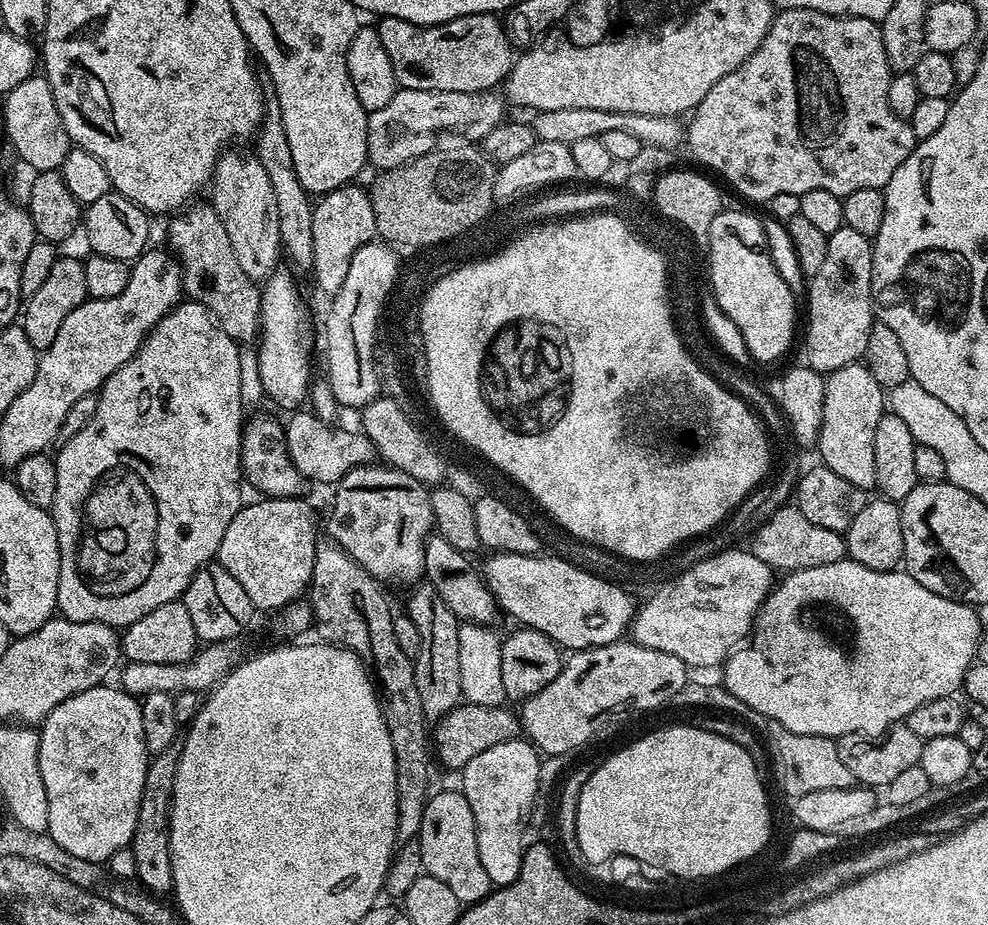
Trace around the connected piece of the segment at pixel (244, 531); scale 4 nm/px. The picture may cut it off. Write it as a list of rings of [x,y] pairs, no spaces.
[[[260,498],[257,504],[245,503],[240,512],[234,514],[230,526],[226,526],[226,534],[222,534],[222,546],[218,546],[216,560],[234,574],[242,590],[246,590],[253,609],[260,611],[261,608],[268,614],[305,595],[314,574],[317,539],[316,520],[304,498]]]

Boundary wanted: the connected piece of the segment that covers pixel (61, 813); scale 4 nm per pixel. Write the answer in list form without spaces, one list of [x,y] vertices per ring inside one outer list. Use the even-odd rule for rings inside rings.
[[[99,686],[86,690],[84,693],[74,694],[73,697],[66,698],[60,705],[54,706],[53,710],[39,725],[40,745],[38,746],[38,766],[42,774],[42,786],[46,786],[46,802],[50,806],[50,818],[48,819],[47,835],[62,846],[74,858],[82,858],[91,864],[103,865],[118,850],[129,847],[134,838],[134,826],[138,822],[138,806],[142,802],[142,786],[146,782],[146,770],[150,753],[144,741],[144,731],[142,730],[142,710],[141,701],[137,697],[125,692],[119,686],[106,688]]]

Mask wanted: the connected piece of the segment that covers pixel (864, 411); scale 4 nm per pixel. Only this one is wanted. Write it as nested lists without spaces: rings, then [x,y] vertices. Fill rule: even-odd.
[[[857,362],[847,364],[838,370],[827,373],[824,381],[824,409],[822,410],[822,426],[818,449],[823,467],[834,470],[834,474],[842,474],[846,482],[854,482],[854,486],[865,490],[876,488],[874,474],[874,430],[878,430],[878,422],[886,415],[886,392],[878,382],[874,382],[874,374],[870,374],[867,364]]]

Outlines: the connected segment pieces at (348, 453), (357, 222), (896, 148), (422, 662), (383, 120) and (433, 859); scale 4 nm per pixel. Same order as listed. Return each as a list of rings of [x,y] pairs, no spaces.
[[[297,410],[289,415],[284,424],[284,445],[290,462],[305,481],[316,484],[335,485],[346,473],[355,468],[373,463],[372,443],[364,437],[363,431],[347,432],[344,428],[332,428],[331,423],[319,420],[311,410]]]
[[[359,183],[343,184],[333,192],[323,193],[315,201],[312,209],[312,229],[314,230],[314,262],[311,275],[316,276],[316,284],[327,294],[334,294],[346,282],[350,270],[350,258],[364,244],[377,239],[372,197],[359,188]]]
[[[786,8],[775,13],[770,30],[766,38],[762,38],[758,50],[754,50],[754,54],[750,54],[746,62],[738,66],[738,70],[730,70],[726,78],[714,82],[713,88],[706,93],[706,98],[702,98],[702,102],[698,102],[698,106],[692,109],[692,121],[686,124],[686,144],[688,140],[689,150],[705,164],[705,169],[713,168],[708,170],[717,177],[725,176],[748,200],[767,202],[774,198],[774,194],[794,194],[801,197],[810,190],[830,190],[830,194],[841,198],[849,196],[854,190],[883,190],[887,188],[890,178],[894,178],[894,170],[898,170],[898,166],[902,166],[902,162],[910,158],[918,143],[911,123],[890,110],[888,87],[893,75],[886,58],[886,46],[882,46],[882,34],[877,21],[857,16],[831,16],[809,8]]]
[[[421,582],[415,585],[408,594],[406,615],[410,618],[410,622],[414,622],[420,639],[420,649],[414,657],[418,698],[422,698],[422,710],[425,717],[435,722],[450,710],[454,710],[462,700],[460,694],[462,674],[458,670],[458,630],[461,621],[457,620],[450,606],[446,606],[446,602],[438,598],[438,590],[434,590],[431,584]]]
[[[400,88],[382,106],[382,110],[374,110],[368,118],[368,164],[376,170],[397,168],[422,154],[430,154],[438,150],[454,150],[479,145],[499,124],[505,123],[504,104],[506,100],[499,91],[487,92],[455,92],[454,90],[410,90]]]
[[[433,791],[429,795],[418,839],[425,873],[443,882],[459,898],[461,905],[476,904],[479,900],[485,900],[489,892],[493,891],[490,874],[486,874],[482,858],[478,858],[474,810],[470,810],[470,802],[466,802],[463,791]]]

